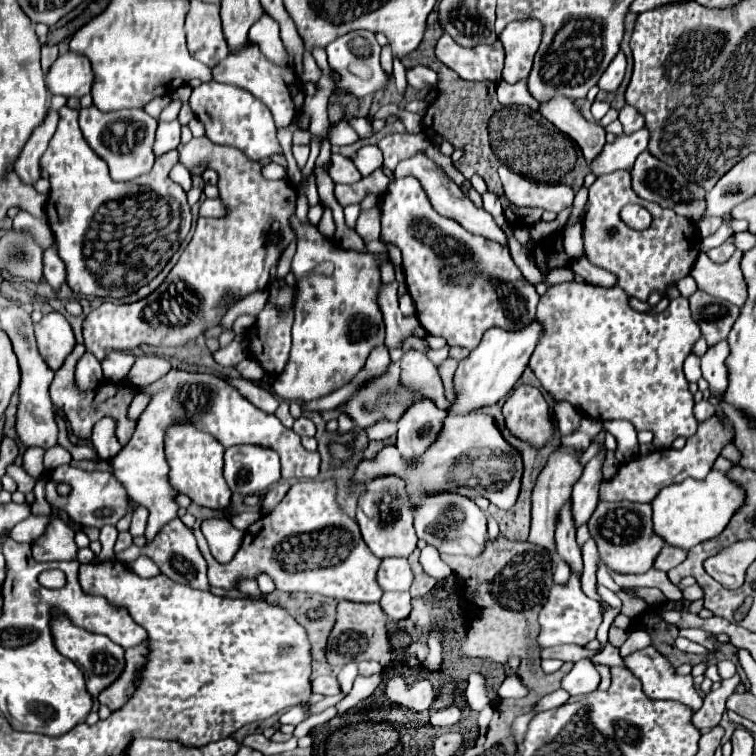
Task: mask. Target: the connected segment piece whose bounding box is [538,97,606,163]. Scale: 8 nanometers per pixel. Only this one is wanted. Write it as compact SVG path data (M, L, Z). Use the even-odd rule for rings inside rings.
M552 97L540 103L538 111L544 119L548 119L578 143L588 163L592 163L602 153L602 147L606 145L604 127L600 123L588 123L582 113L578 113L574 101L570 101L568 97Z

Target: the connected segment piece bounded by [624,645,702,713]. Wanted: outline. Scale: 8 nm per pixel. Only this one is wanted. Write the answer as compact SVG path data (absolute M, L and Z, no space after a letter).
M652 645L624 659L628 669L642 681L650 699L670 699L690 707L694 713L702 707L702 699L694 691L692 675L676 675L674 667Z

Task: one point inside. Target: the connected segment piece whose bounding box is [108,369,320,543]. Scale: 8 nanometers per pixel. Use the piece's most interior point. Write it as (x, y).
(209, 403)

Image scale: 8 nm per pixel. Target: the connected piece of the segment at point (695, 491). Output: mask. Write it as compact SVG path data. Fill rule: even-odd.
M710 471L708 477L702 481L686 479L682 483L668 485L652 501L654 531L674 547L692 549L702 541L718 537L726 529L734 513L744 505L744 499L744 489L738 483L734 483L724 471Z

